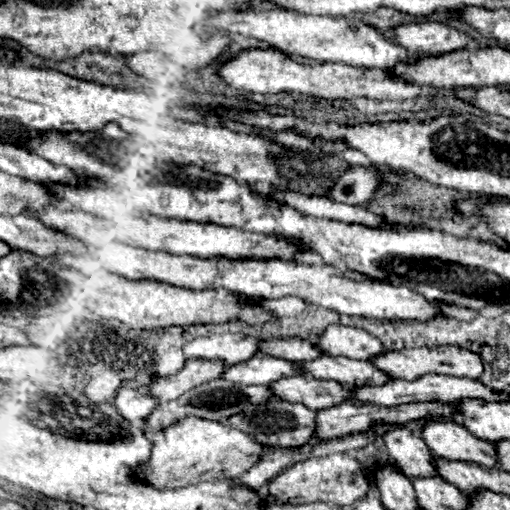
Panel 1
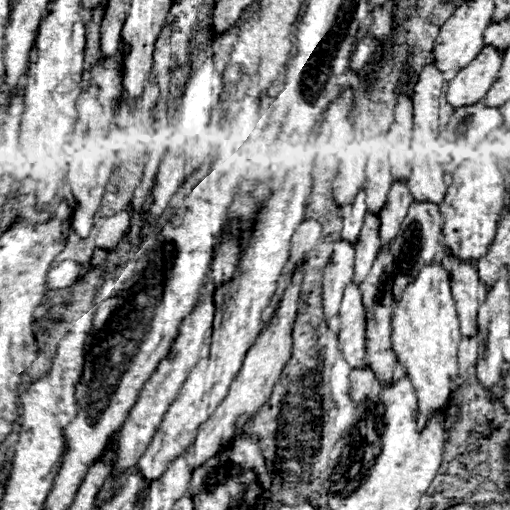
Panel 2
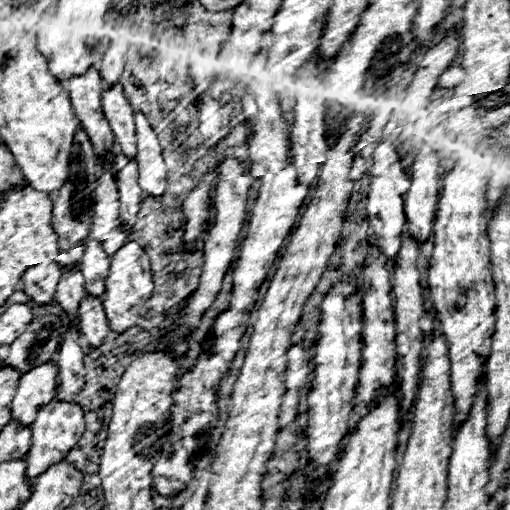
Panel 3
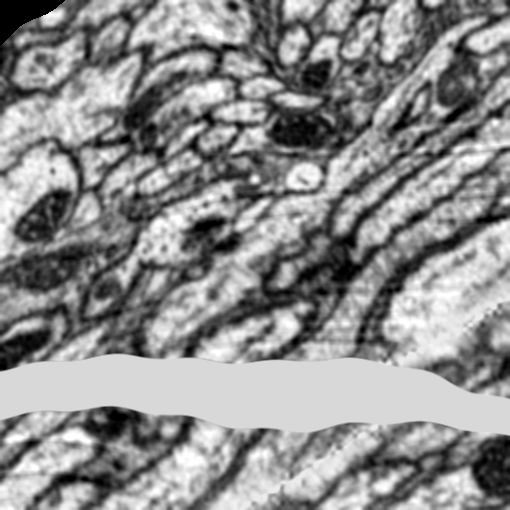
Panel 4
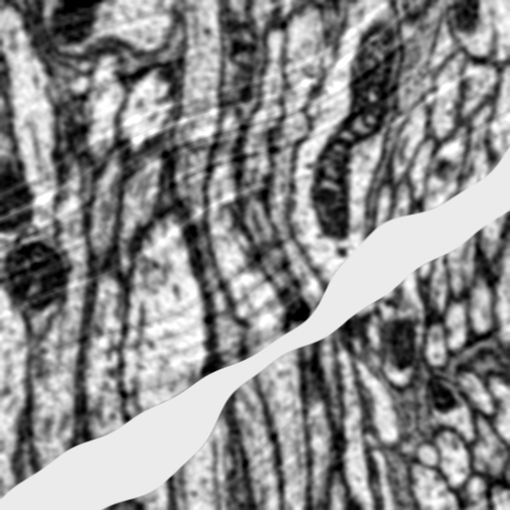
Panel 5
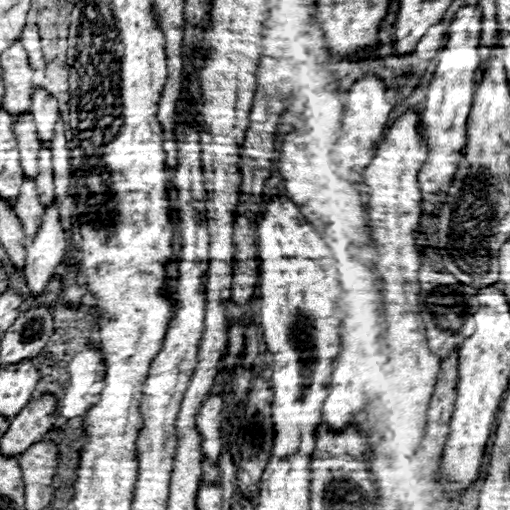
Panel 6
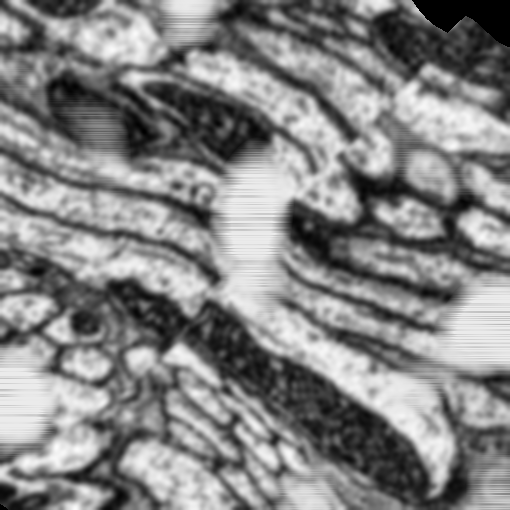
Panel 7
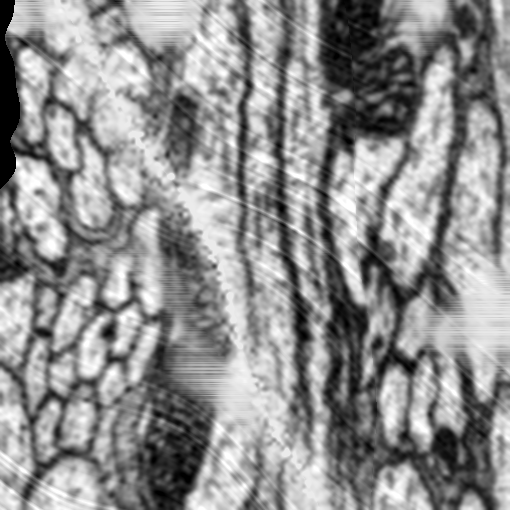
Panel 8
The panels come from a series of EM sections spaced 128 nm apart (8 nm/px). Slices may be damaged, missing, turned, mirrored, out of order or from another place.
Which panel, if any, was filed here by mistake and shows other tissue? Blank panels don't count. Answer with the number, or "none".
none

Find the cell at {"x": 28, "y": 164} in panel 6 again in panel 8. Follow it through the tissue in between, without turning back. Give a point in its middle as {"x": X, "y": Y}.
{"x": 91, "y": 358}

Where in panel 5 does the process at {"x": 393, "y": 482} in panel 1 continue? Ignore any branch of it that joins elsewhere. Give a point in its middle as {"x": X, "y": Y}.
{"x": 472, "y": 386}

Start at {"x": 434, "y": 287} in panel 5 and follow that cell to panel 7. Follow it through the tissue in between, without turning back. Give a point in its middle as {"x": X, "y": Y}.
{"x": 194, "y": 390}

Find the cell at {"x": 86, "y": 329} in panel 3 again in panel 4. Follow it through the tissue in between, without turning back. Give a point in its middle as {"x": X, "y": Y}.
{"x": 283, "y": 99}

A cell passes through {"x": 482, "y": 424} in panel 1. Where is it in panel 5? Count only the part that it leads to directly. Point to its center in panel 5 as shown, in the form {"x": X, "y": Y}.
{"x": 429, "y": 488}

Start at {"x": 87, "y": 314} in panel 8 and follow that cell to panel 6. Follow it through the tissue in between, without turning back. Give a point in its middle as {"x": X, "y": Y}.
{"x": 8, "y": 229}

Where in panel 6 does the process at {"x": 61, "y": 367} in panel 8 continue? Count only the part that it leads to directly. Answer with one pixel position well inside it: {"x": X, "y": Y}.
{"x": 3, "y": 169}

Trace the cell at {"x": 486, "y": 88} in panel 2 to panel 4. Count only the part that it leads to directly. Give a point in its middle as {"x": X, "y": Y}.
{"x": 362, "y": 32}

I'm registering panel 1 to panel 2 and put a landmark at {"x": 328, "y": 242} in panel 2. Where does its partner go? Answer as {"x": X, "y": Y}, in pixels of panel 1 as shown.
{"x": 229, "y": 329}

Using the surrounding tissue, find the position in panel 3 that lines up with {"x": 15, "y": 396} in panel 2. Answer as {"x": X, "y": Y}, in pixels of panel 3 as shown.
{"x": 471, "y": 37}

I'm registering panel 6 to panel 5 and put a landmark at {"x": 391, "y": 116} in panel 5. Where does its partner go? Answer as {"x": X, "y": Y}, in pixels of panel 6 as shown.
{"x": 77, "y": 118}

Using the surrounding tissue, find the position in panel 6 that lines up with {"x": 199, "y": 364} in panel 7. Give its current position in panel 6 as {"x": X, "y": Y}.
{"x": 55, "y": 201}

